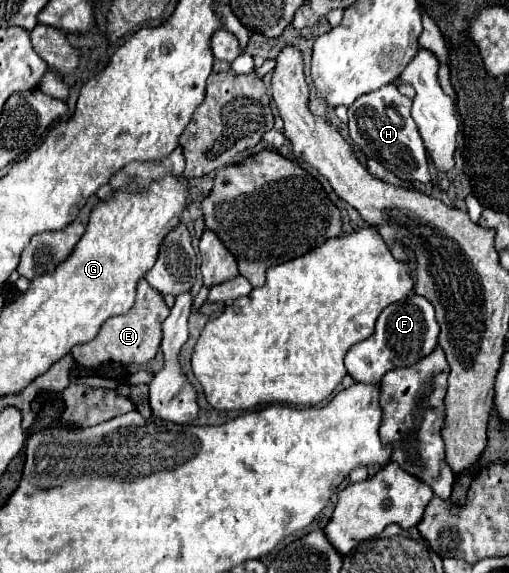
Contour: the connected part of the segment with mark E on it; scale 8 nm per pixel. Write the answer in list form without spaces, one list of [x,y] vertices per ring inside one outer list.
[[[145,278],[139,280],[137,284],[137,298],[133,308],[117,318],[109,318],[95,340],[87,342],[87,344],[77,344],[71,354],[75,358],[75,362],[79,362],[81,366],[99,366],[105,362],[117,362],[123,366],[145,366],[147,362],[151,362],[159,350],[161,344],[161,322],[167,318],[169,314],[169,306],[163,302],[163,296],[159,292],[153,292],[153,288],[147,284]]]

